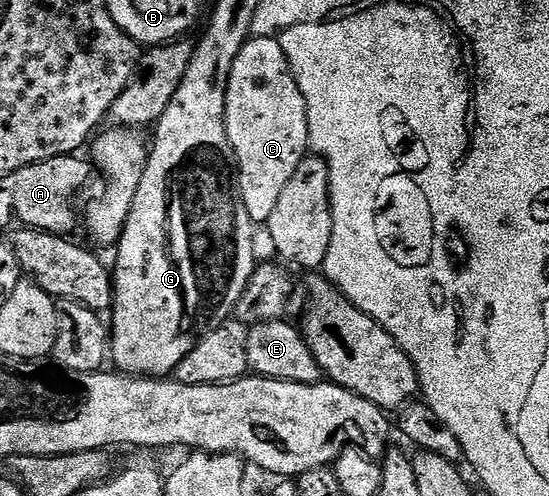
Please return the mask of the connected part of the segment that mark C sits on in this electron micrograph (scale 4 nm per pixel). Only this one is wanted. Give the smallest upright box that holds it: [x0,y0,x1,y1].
[225,36,310,226]

